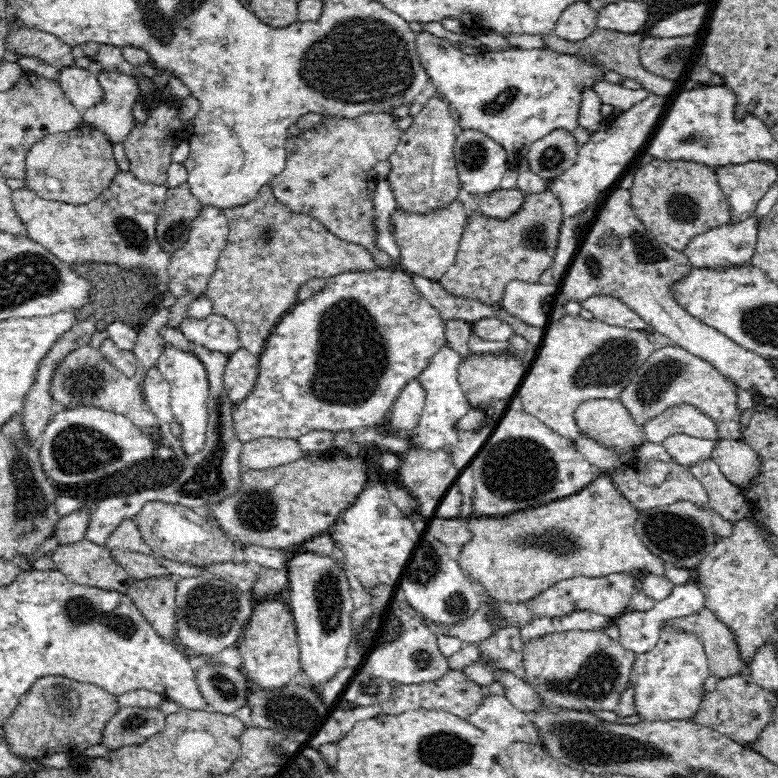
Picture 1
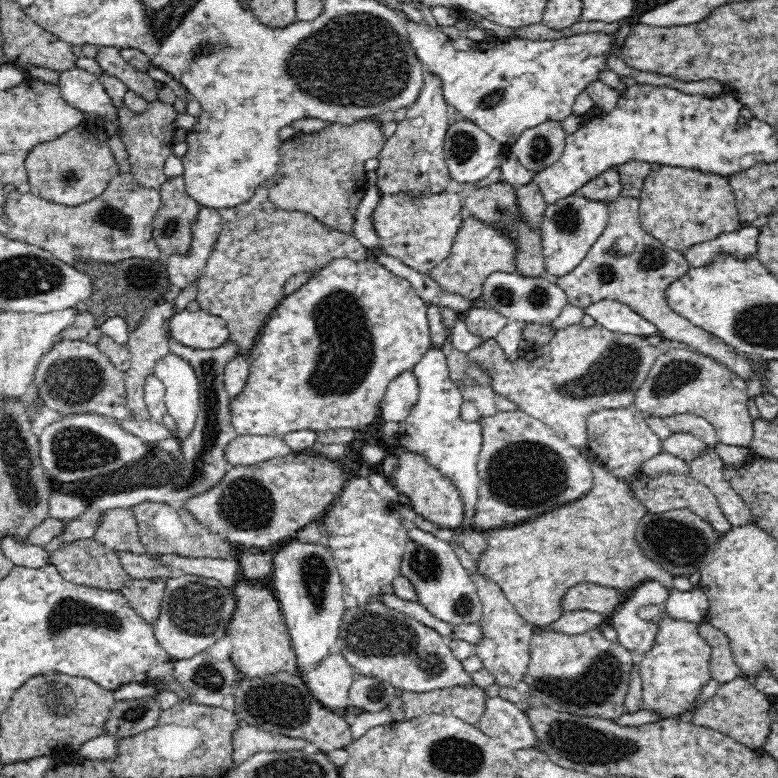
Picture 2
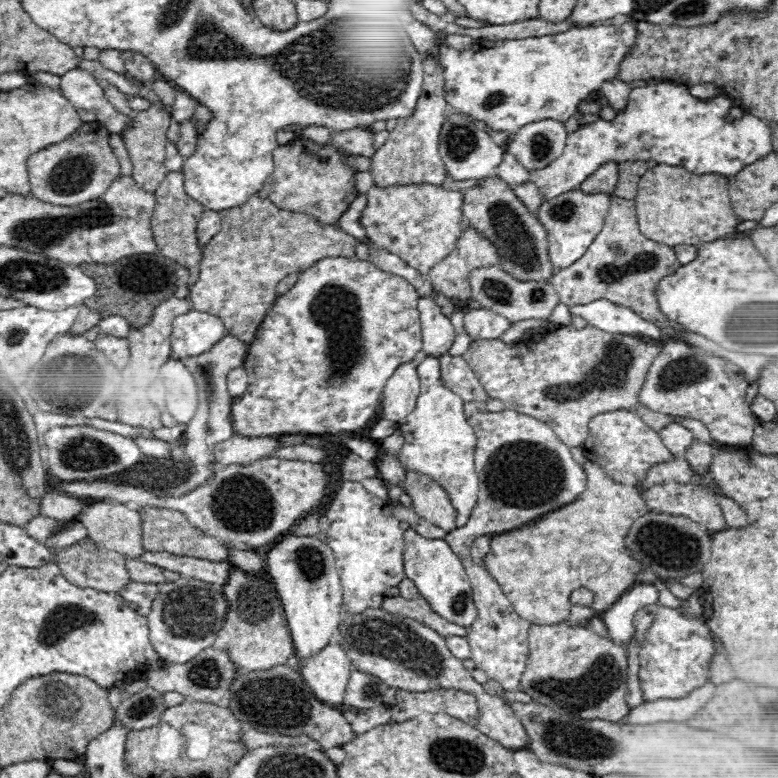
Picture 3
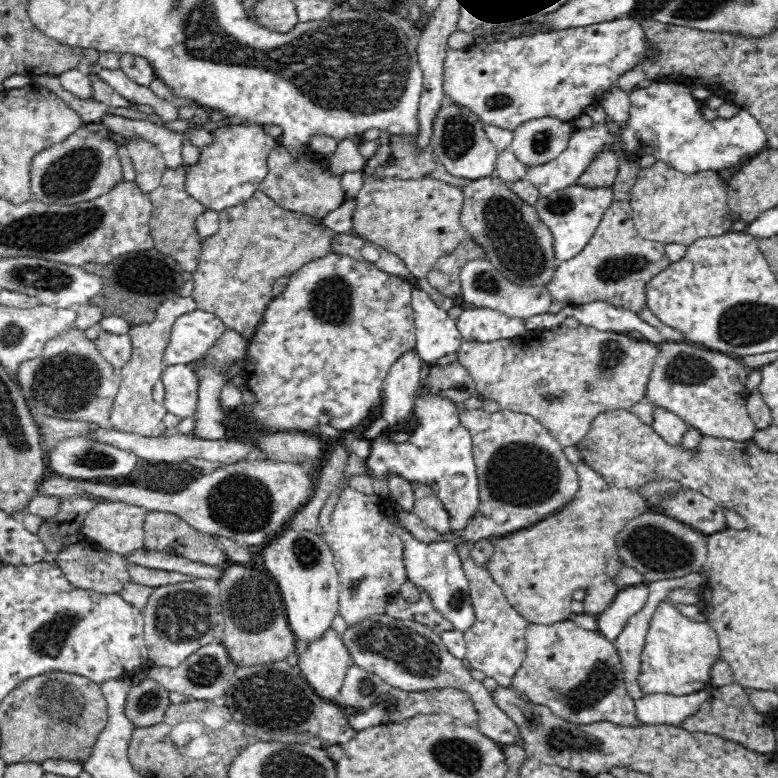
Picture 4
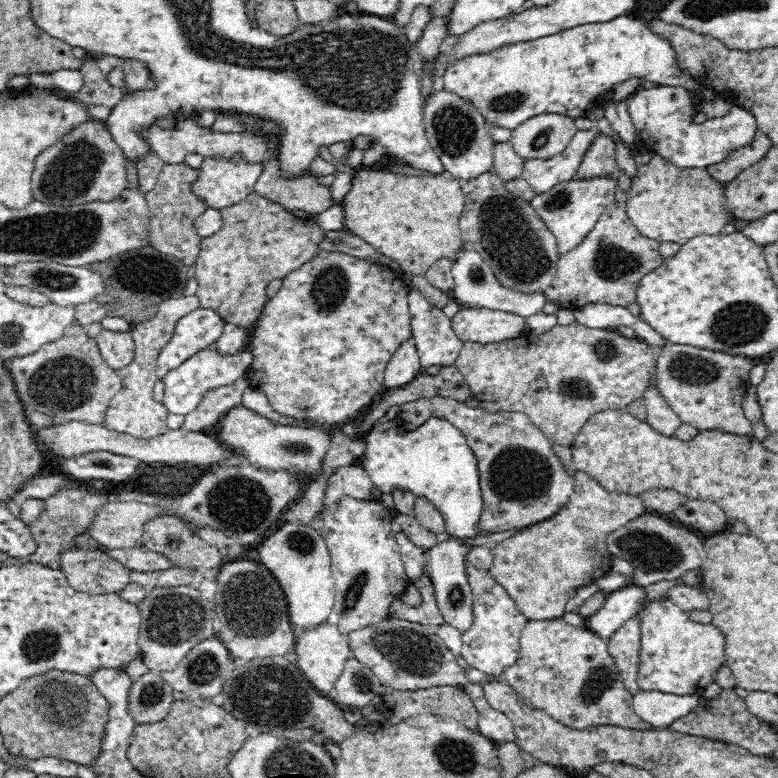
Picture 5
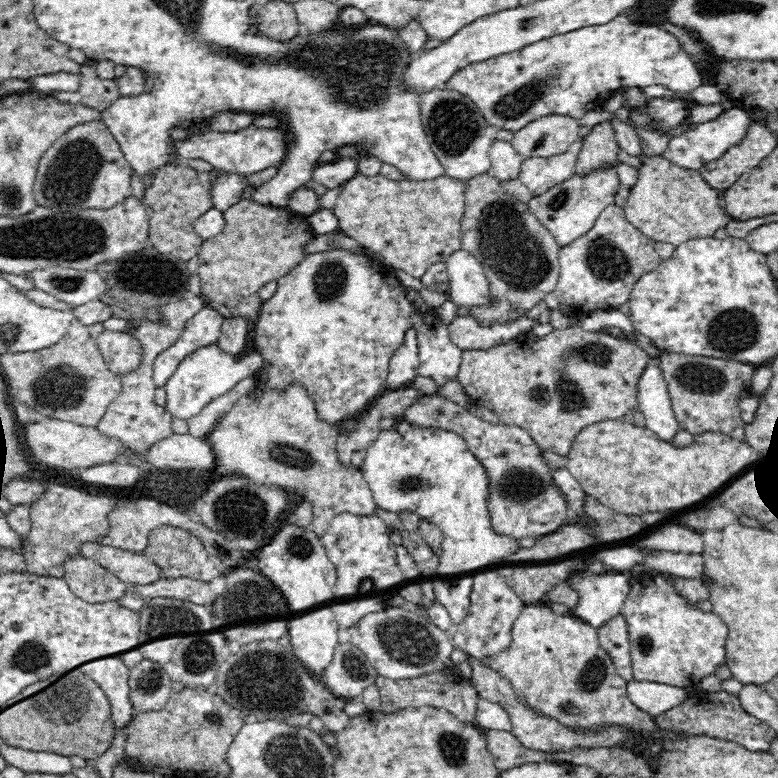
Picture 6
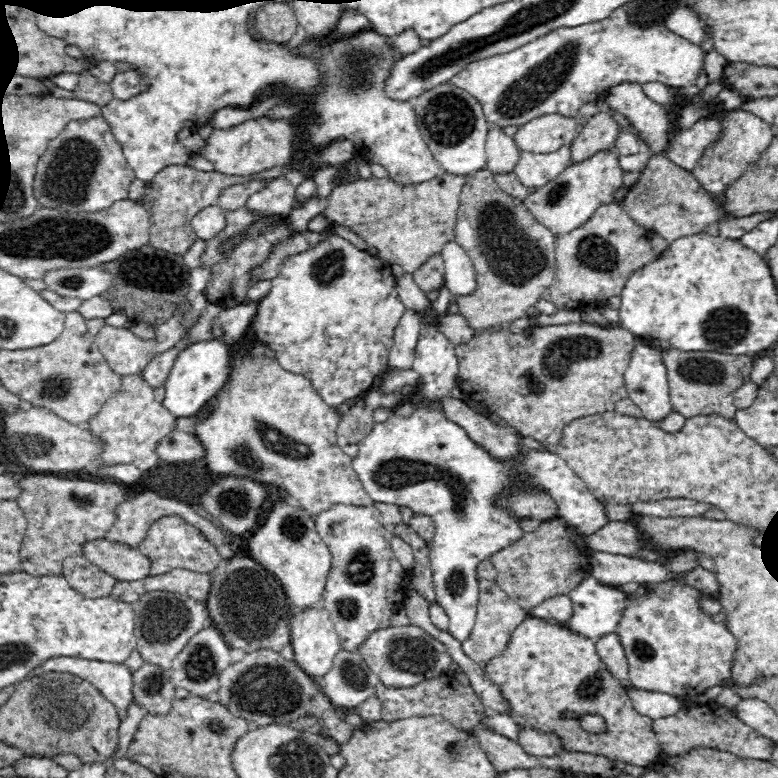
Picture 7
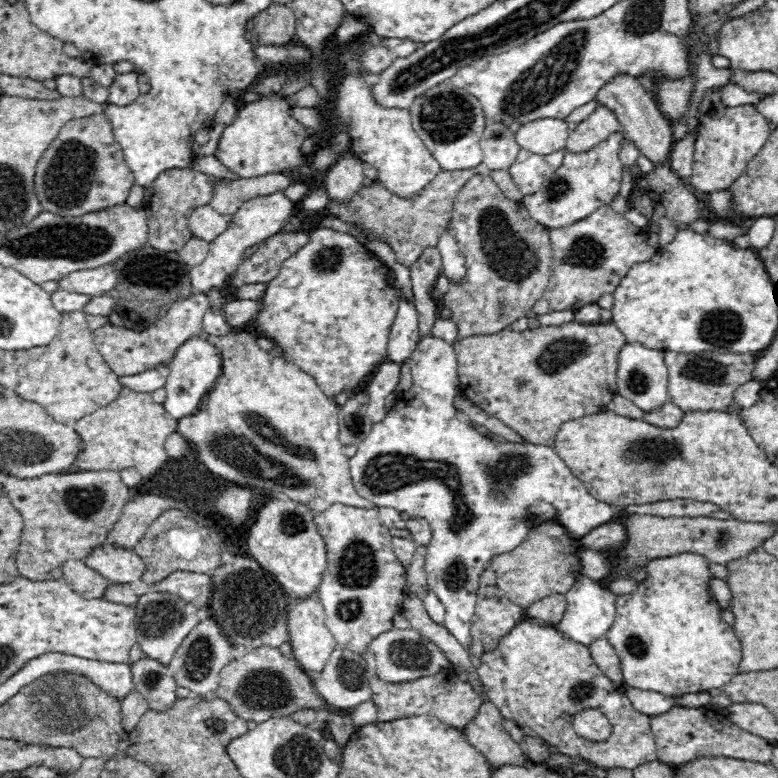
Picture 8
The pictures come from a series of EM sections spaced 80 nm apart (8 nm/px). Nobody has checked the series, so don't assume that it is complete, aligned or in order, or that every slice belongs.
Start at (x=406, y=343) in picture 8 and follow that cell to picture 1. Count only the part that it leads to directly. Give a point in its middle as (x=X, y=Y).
(x=407, y=410)

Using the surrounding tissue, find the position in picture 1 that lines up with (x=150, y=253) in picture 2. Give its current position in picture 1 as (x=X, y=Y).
(x=153, y=255)

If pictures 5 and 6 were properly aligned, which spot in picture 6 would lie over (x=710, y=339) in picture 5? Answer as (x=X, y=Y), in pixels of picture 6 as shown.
(x=712, y=345)

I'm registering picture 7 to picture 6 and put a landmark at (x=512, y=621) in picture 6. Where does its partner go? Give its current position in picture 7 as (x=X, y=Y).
(x=516, y=632)

